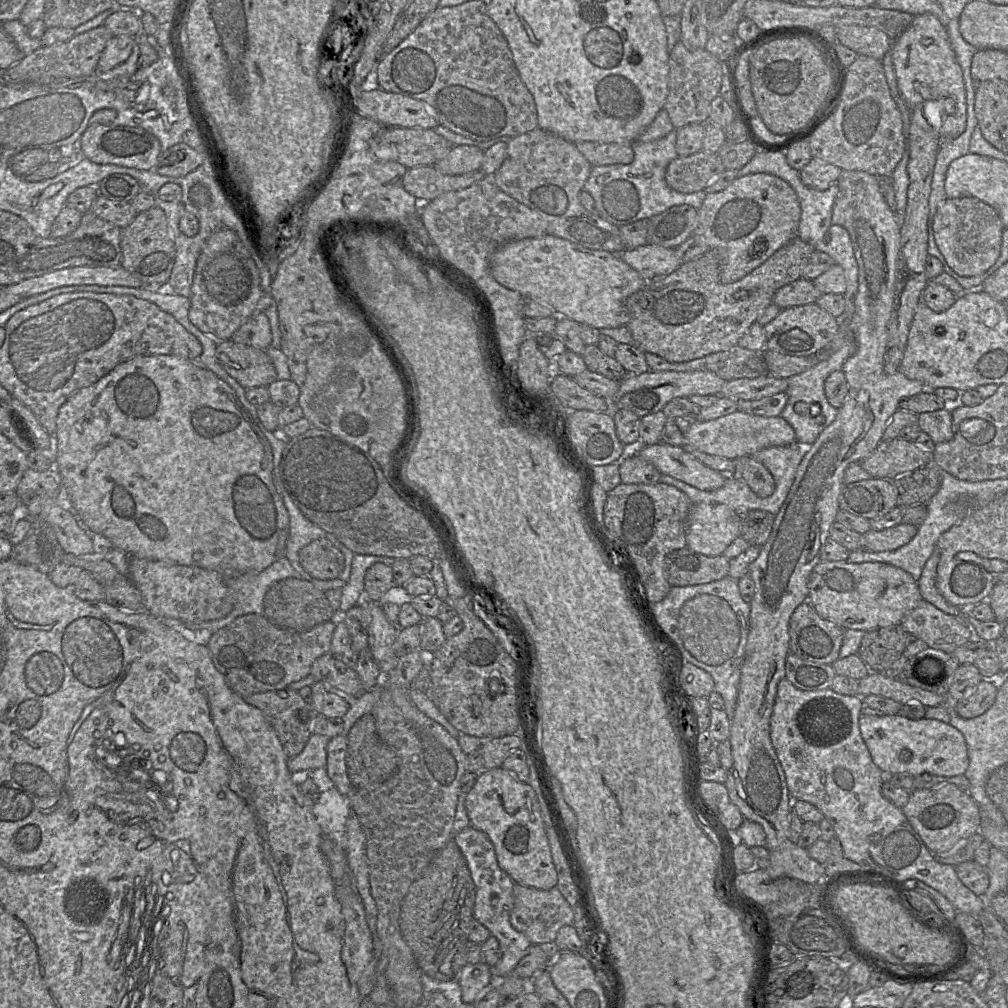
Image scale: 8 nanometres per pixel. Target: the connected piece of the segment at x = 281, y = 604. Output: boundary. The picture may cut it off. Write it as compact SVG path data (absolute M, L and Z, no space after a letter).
M287 578L274 583L264 596L264 616L275 626L296 631L307 632L327 621L338 618L325 593L312 583L302 578Z

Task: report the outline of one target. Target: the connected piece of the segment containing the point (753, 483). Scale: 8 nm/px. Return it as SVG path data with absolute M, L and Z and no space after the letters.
M743 456L733 461L735 462L735 473L732 476L743 478L757 496L765 498L774 492L774 479L756 456Z

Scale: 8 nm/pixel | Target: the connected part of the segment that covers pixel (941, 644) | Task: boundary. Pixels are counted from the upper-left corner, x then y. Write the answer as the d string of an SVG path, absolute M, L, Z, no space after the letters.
M924 599L904 616L900 626L910 635L923 640L928 647L942 650L948 654L952 654L956 648L975 637L971 627L959 617L942 612Z

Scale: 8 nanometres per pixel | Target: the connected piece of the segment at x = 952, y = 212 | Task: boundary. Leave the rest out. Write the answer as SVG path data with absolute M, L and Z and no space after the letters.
M971 196L946 198L940 203L933 220L934 239L938 249L950 268L963 277L980 275L996 262L1000 255L1004 229L998 212Z

